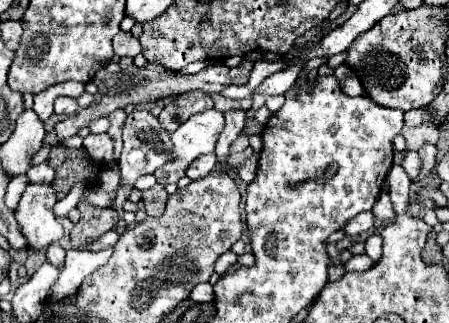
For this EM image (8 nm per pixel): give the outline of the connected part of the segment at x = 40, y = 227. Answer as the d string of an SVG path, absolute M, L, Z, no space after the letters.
M28 183L24 189L16 219L30 247L42 249L64 235L62 225L54 217L56 201L58 199L52 183Z

